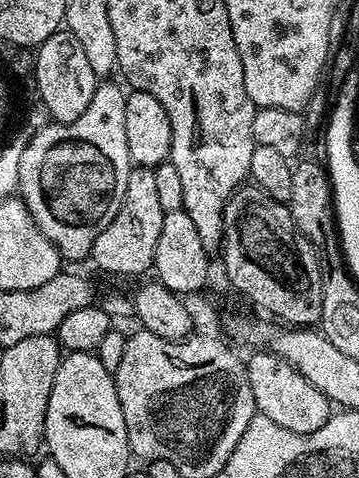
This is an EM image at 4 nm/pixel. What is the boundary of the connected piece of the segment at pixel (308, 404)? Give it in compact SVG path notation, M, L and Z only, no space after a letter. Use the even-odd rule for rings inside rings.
M270 351L252 353L255 354L251 358L248 356L245 361L247 378L253 391L255 408L262 416L273 419L277 427L285 427L285 431L294 433L317 431L317 427L321 427L331 418L331 402L321 391L317 391L317 387L313 387L313 383L309 383L309 379L305 379L305 375L301 375L301 371L297 371L285 359Z

